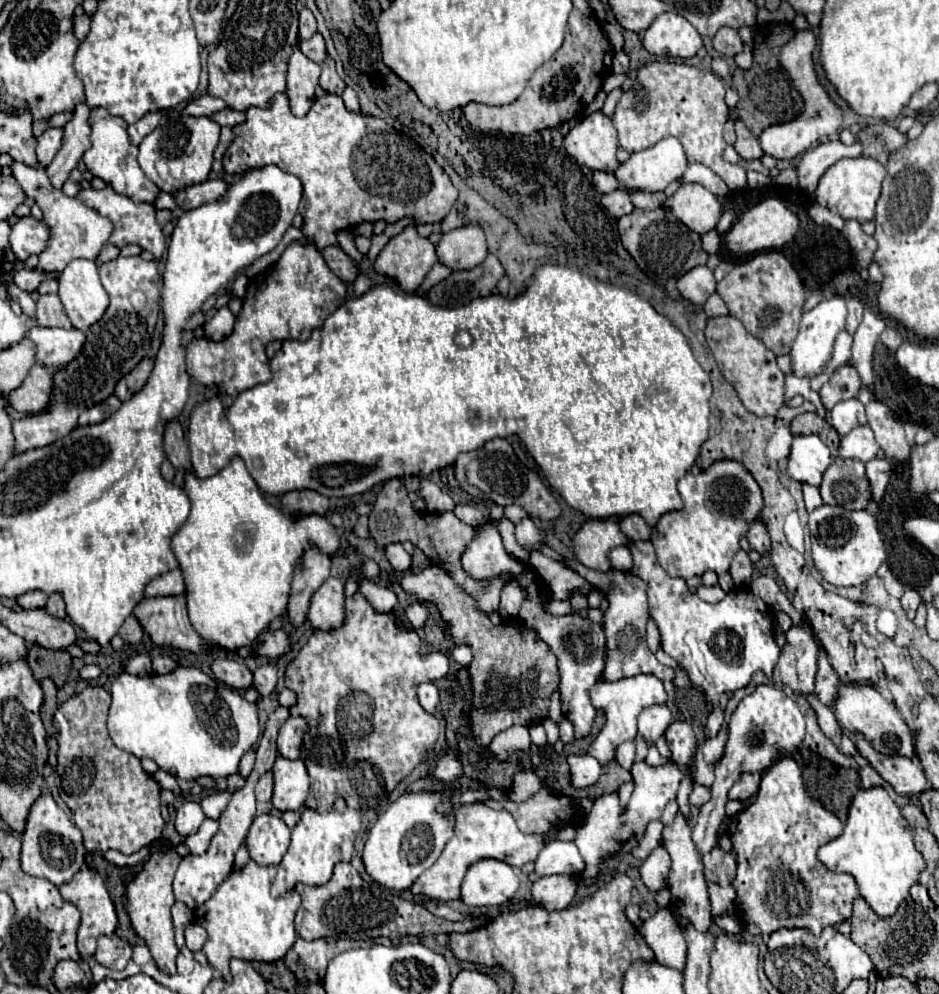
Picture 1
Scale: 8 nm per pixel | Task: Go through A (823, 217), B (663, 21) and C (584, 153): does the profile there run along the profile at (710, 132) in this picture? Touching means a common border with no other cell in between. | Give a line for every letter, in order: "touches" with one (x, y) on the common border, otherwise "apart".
A: apart
B: touches (674, 60)
C: touches (616, 132)

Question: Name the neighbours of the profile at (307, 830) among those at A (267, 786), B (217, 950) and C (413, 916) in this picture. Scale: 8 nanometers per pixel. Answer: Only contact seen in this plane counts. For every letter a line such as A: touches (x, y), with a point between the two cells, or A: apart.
A: apart
B: touches (272, 883)
C: touches (326, 881)

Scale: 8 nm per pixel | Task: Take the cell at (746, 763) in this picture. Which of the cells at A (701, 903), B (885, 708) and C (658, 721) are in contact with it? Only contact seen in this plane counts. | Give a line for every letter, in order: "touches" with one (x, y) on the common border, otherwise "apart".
A: touches (694, 841)
B: apart
C: apart

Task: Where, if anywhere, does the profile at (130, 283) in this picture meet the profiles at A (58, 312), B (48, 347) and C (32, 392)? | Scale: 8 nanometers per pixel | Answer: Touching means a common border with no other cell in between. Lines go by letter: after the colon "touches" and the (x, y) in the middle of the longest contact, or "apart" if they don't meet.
A: apart
B: touches (75, 356)
C: touches (50, 399)

